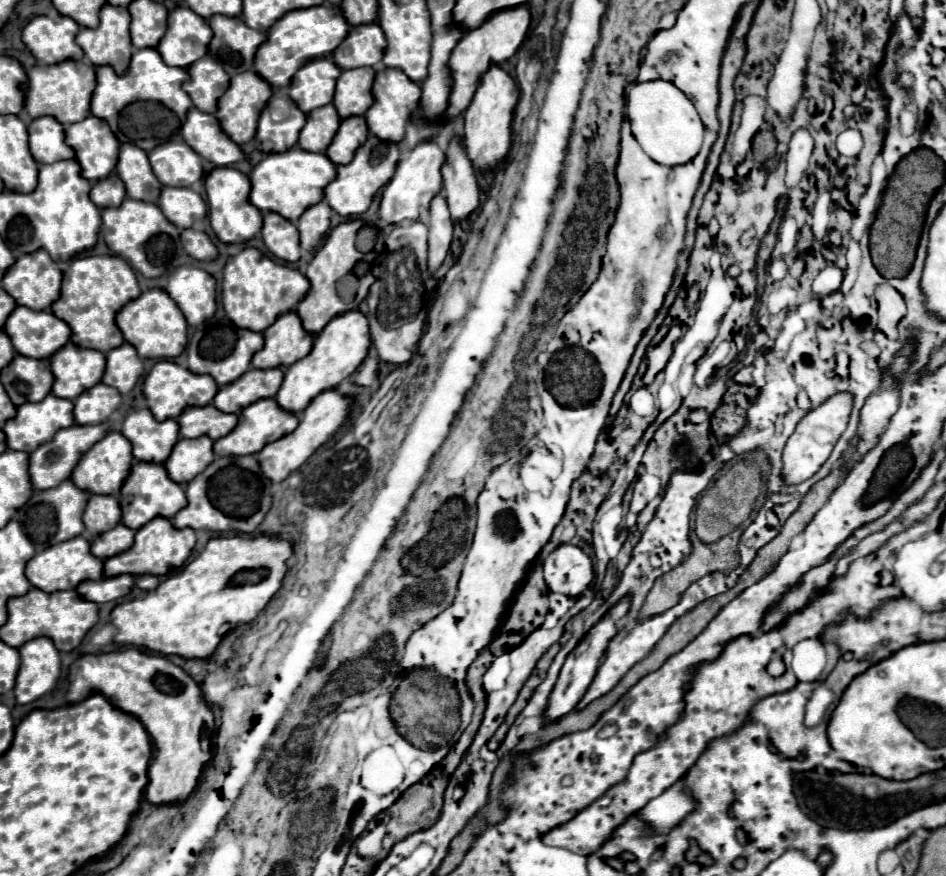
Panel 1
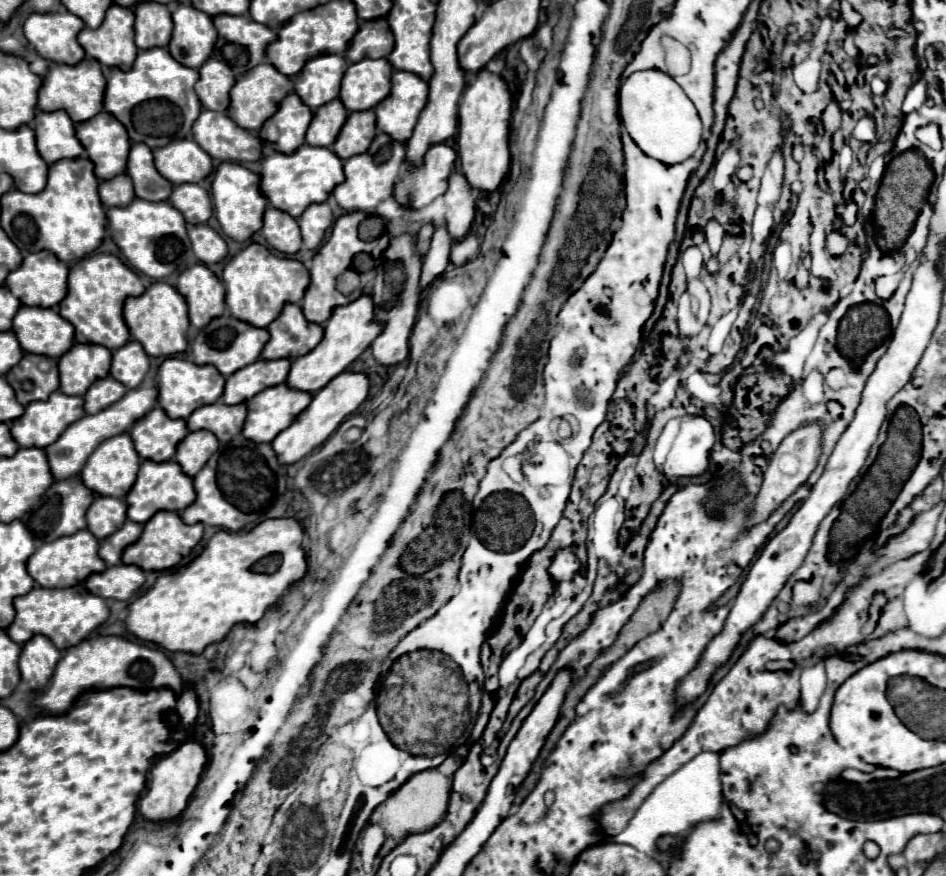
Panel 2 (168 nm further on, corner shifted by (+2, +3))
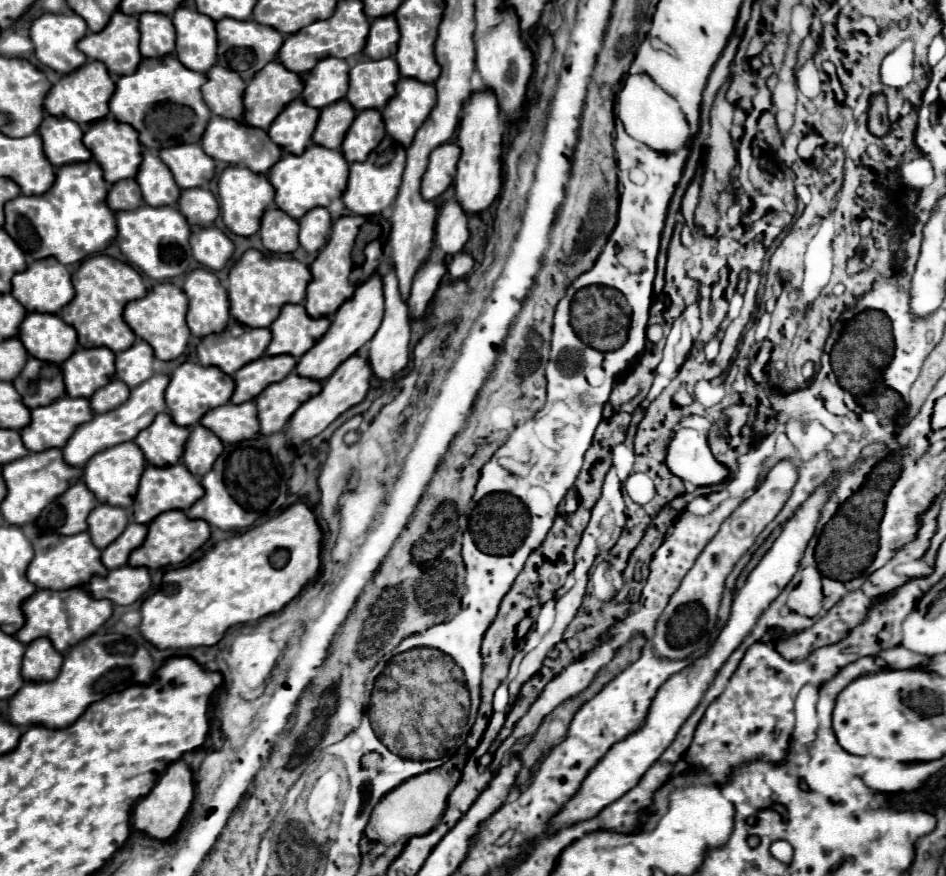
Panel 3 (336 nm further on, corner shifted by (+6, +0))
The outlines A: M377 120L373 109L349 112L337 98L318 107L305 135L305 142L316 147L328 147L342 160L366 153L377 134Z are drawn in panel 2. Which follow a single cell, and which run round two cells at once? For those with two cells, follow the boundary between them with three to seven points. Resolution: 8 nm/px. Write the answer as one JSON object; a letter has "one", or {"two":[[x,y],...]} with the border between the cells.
{"A":{"two":[[349,112],[339,130],[331,147]]}}

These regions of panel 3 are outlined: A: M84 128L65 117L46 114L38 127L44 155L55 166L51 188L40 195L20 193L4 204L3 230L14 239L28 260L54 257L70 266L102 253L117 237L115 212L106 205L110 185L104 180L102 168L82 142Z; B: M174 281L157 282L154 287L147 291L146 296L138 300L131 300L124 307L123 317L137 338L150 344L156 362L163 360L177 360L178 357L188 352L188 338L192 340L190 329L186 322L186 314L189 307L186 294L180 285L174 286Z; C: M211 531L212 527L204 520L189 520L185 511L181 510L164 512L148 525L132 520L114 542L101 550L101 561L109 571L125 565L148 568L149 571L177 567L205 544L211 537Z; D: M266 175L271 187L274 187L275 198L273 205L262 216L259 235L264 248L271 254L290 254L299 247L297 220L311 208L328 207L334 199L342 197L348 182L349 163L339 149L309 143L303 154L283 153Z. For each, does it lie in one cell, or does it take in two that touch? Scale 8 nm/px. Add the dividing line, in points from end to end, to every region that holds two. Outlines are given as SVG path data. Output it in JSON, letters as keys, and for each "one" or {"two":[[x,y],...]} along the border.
{"A":{"two":[[92,159],[90,158],[78,163],[65,163],[56,170]]},"B":"one","C":{"two":[[148,525],[145,537],[127,557],[127,564]]},"D":{"two":[[273,205],[285,213],[296,221]]}}

